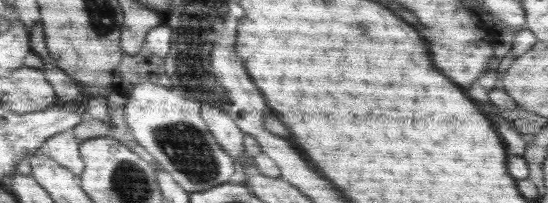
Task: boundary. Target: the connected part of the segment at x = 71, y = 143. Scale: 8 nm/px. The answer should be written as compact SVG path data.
M70 129L47 138L41 148L72 174L80 176L83 171L83 160L79 153L79 143L80 141L73 135L73 129Z

